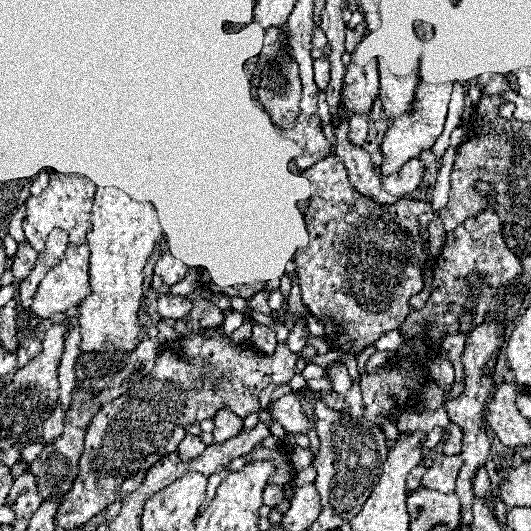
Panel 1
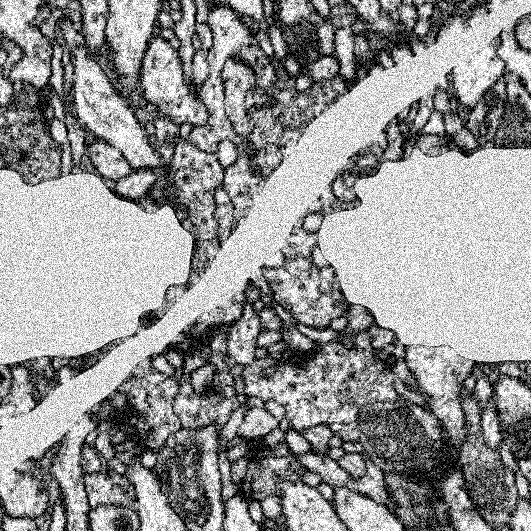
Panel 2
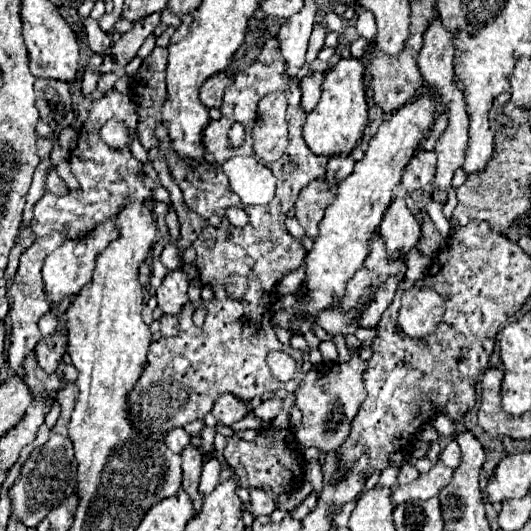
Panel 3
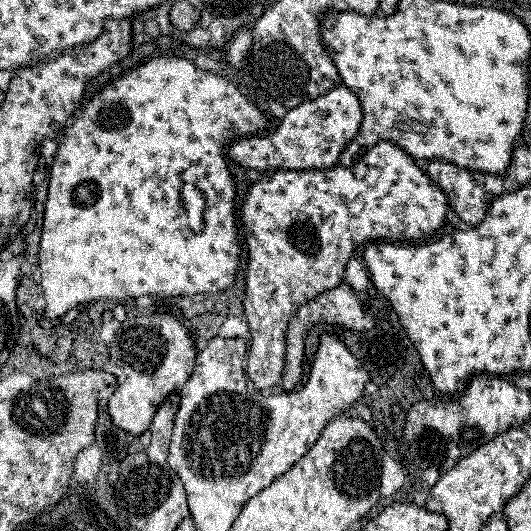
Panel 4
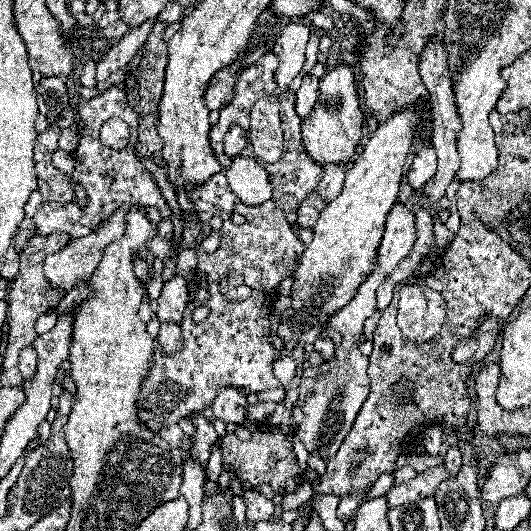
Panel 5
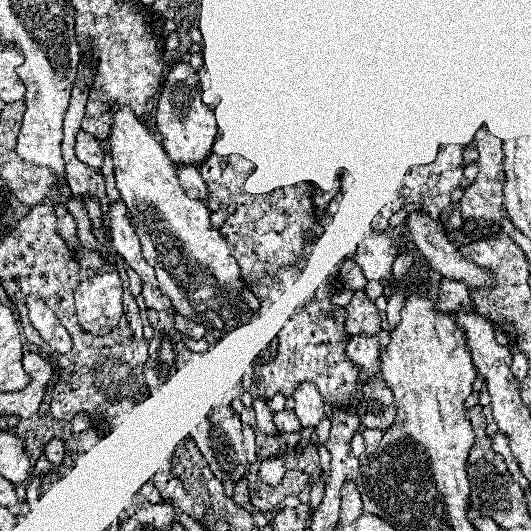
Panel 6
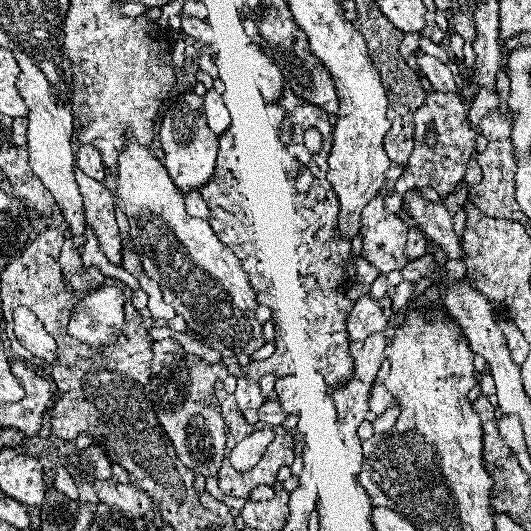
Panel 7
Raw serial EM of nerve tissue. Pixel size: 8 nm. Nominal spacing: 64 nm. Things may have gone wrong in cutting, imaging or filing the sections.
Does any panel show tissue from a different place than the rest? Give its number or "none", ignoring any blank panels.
4

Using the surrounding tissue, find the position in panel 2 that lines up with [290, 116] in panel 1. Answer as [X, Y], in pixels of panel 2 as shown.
[227, 101]

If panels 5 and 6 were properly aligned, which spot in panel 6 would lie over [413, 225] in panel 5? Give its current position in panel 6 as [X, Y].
[100, 210]

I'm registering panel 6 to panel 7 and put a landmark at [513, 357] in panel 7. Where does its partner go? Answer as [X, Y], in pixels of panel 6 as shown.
[515, 372]

